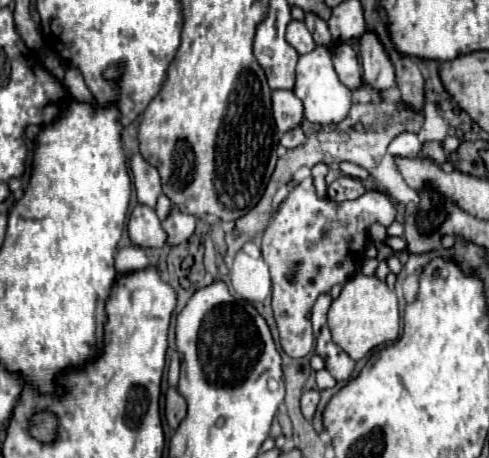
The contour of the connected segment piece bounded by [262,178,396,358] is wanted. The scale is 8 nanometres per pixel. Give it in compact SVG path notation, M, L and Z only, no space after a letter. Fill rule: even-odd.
M306 178L300 182L288 196L288 202L278 208L274 222L266 228L262 236L262 258L270 266L270 276L272 276L272 308L274 308L274 318L278 324L280 332L280 344L284 352L292 358L302 358L312 352L314 346L314 334L312 334L312 324L306 322L306 314L310 312L314 300L322 292L330 292L334 284L342 284L348 278L354 276L358 270L362 256L364 256L364 246L368 242L368 226L372 222L380 222L384 226L392 224L396 218L396 204L394 200L384 194L384 192L366 192L358 200L346 200L346 202L332 202L332 200L320 200L316 196L312 178Z

